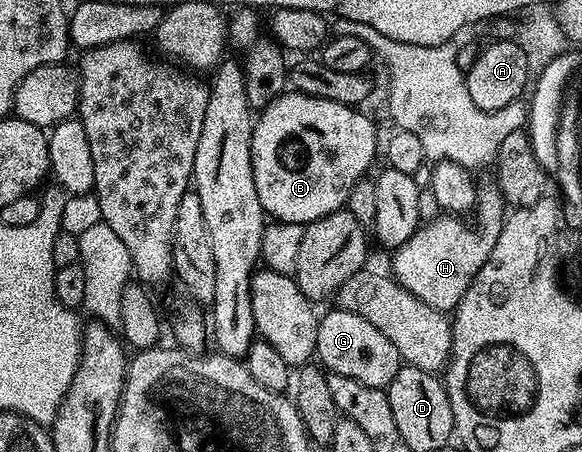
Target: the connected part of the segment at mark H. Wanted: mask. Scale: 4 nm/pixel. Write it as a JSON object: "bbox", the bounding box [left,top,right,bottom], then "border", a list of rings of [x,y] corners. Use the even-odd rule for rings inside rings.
{"bbox":[390,183,505,314],"border":[[[480,183],[473,209],[475,228],[466,228],[455,214],[440,214],[426,222],[399,248],[394,249],[390,271],[409,294],[421,298],[425,306],[433,306],[447,314],[457,307],[469,290],[475,276],[491,257],[497,234],[501,234],[505,219],[505,201],[494,183]]]}

